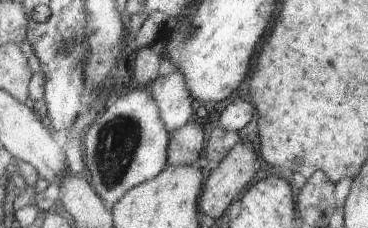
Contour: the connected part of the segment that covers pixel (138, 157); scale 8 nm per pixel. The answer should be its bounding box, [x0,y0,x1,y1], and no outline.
[83,89,171,211]

